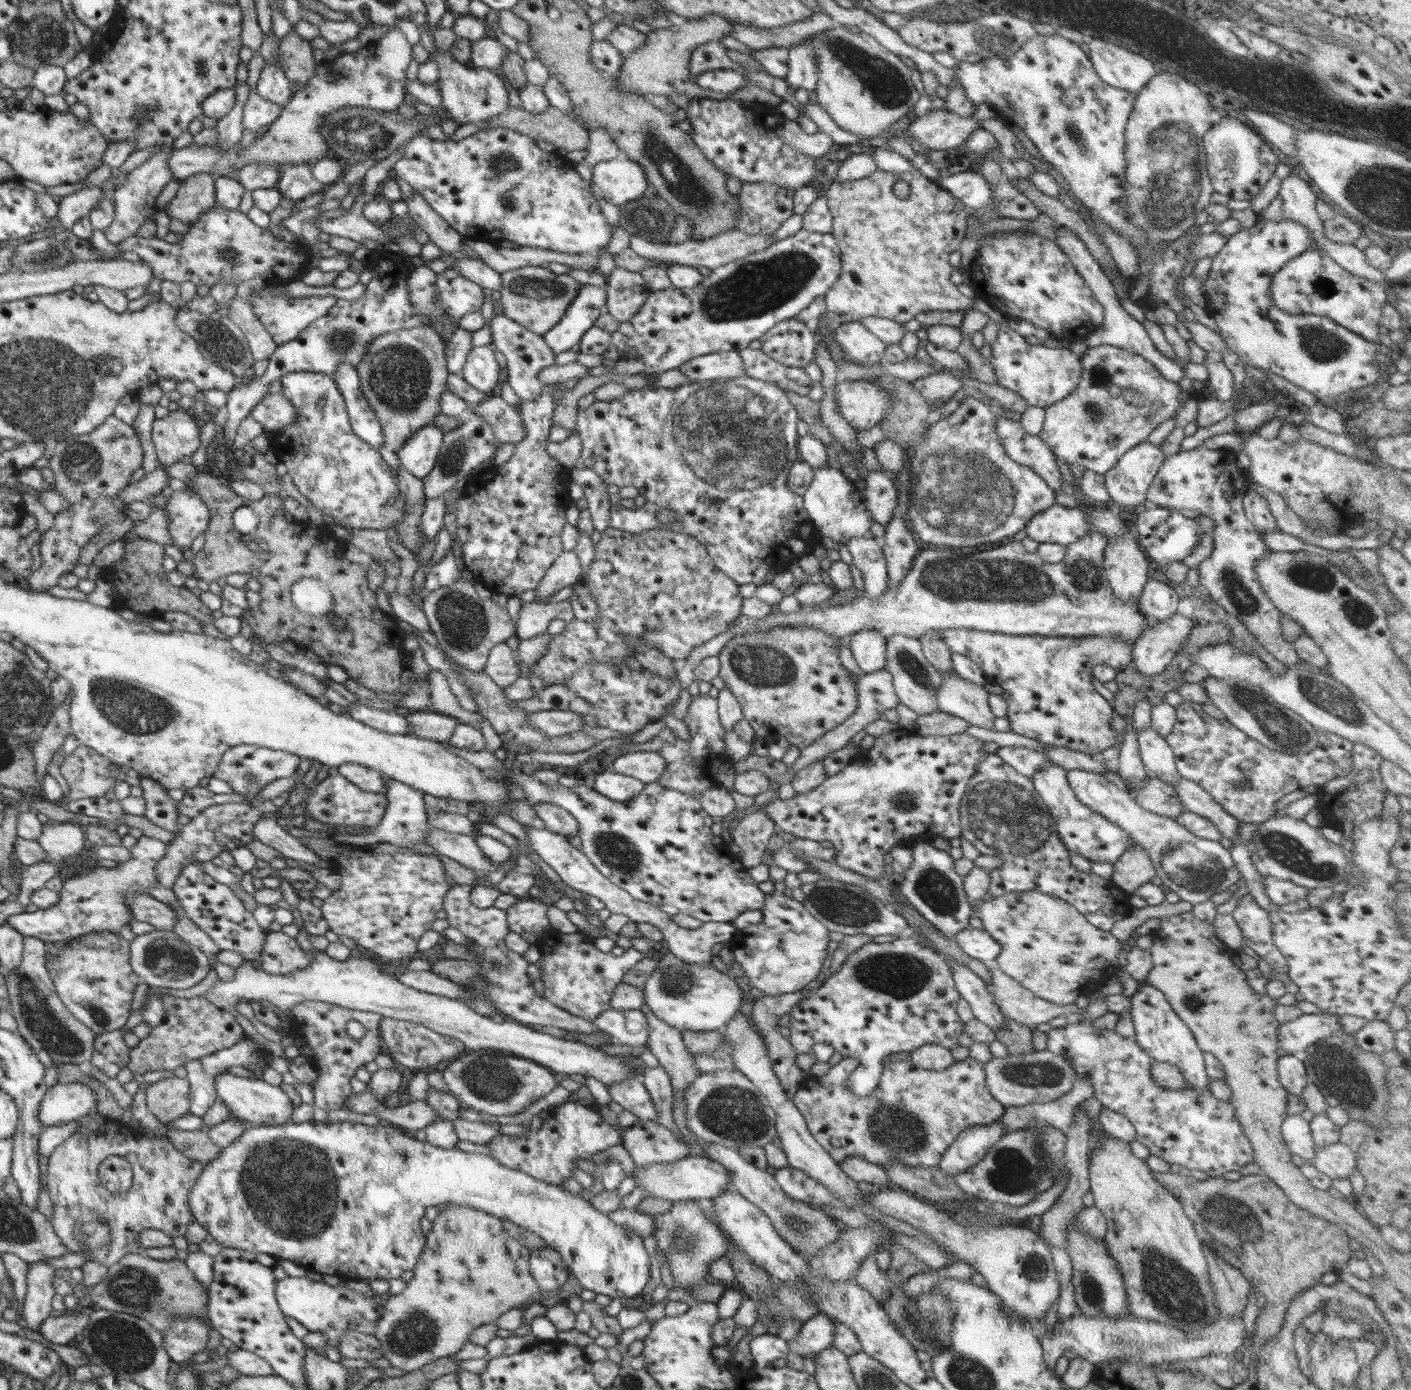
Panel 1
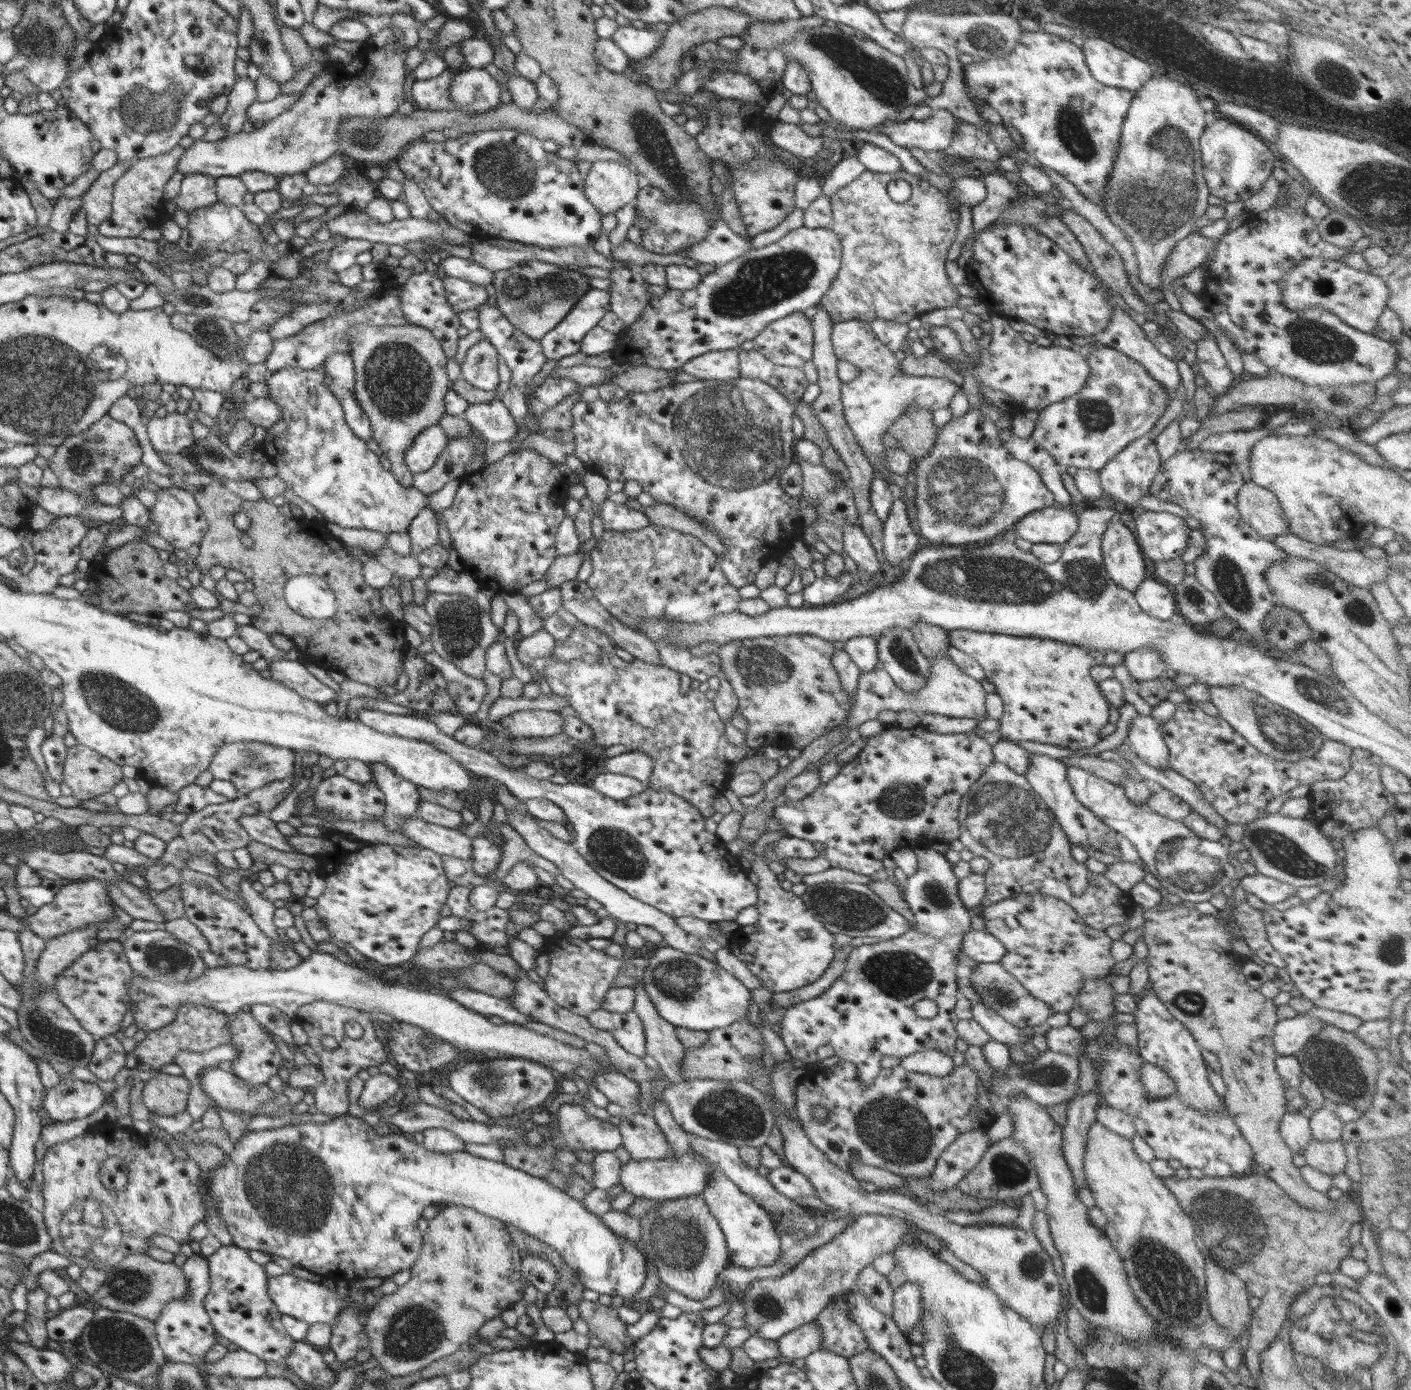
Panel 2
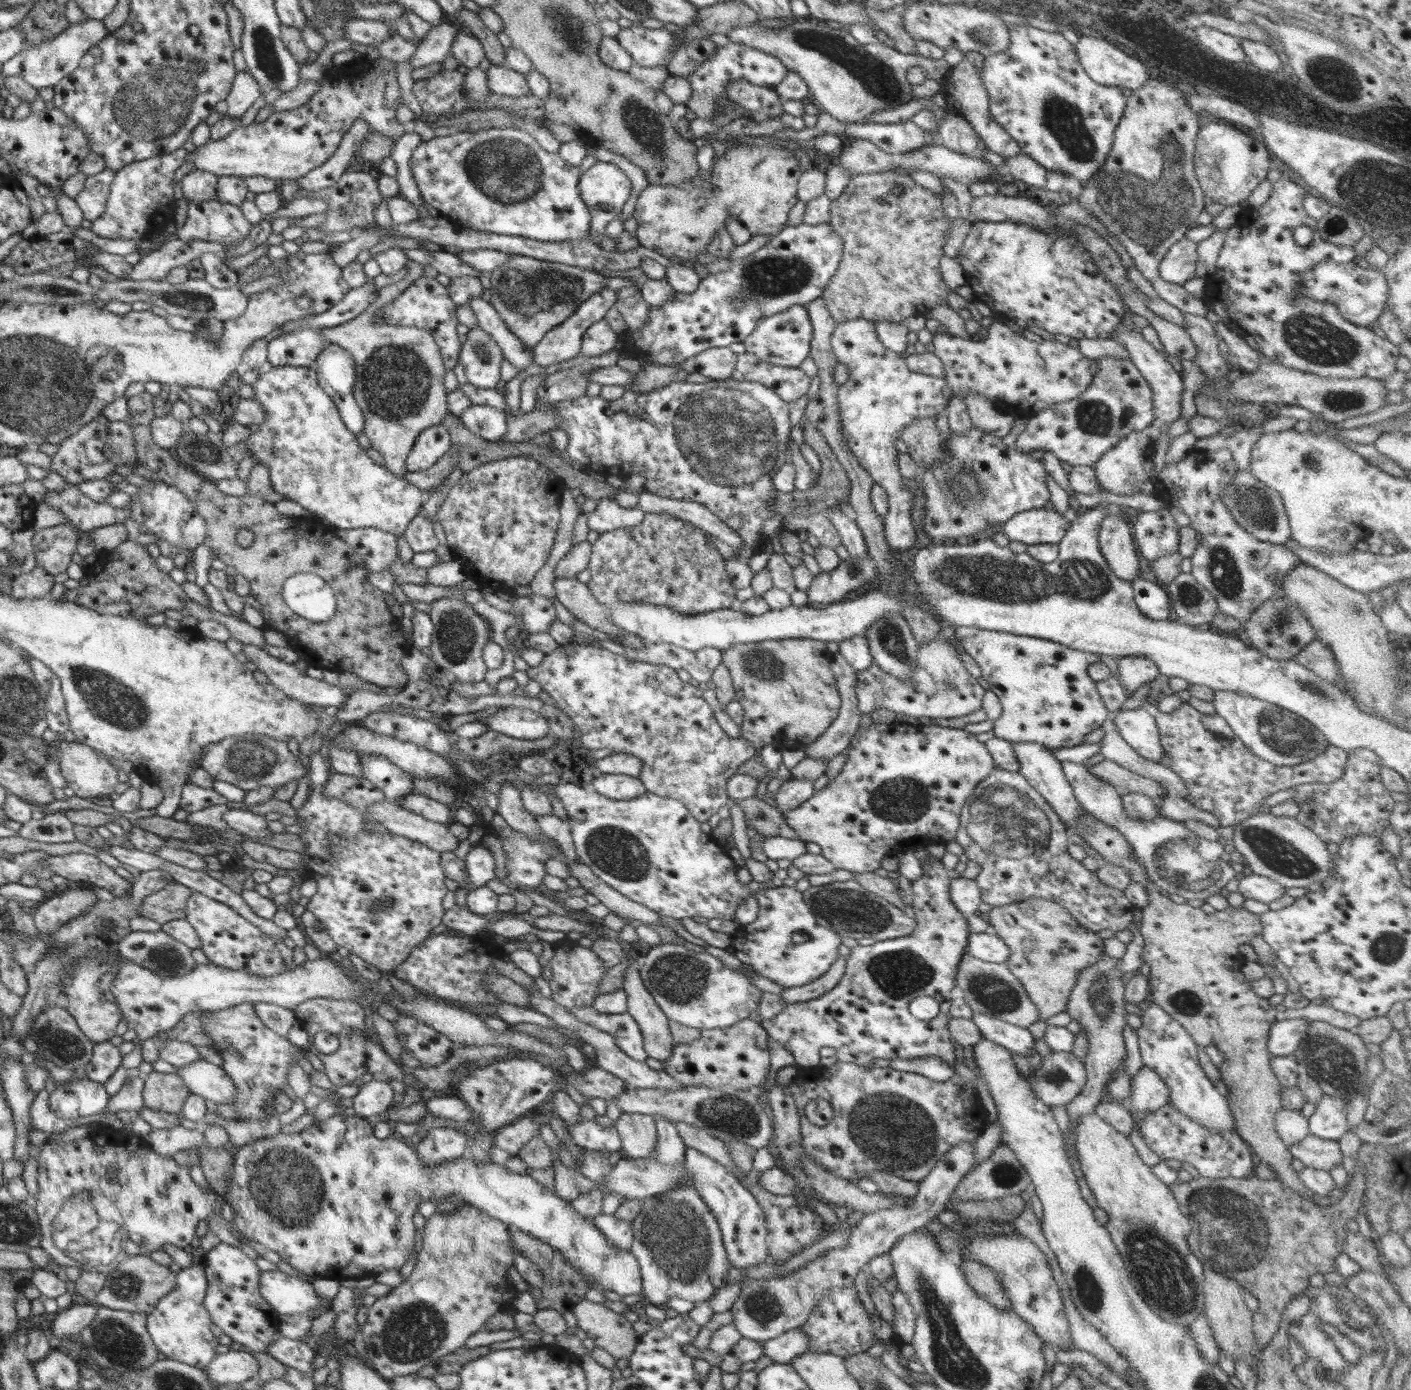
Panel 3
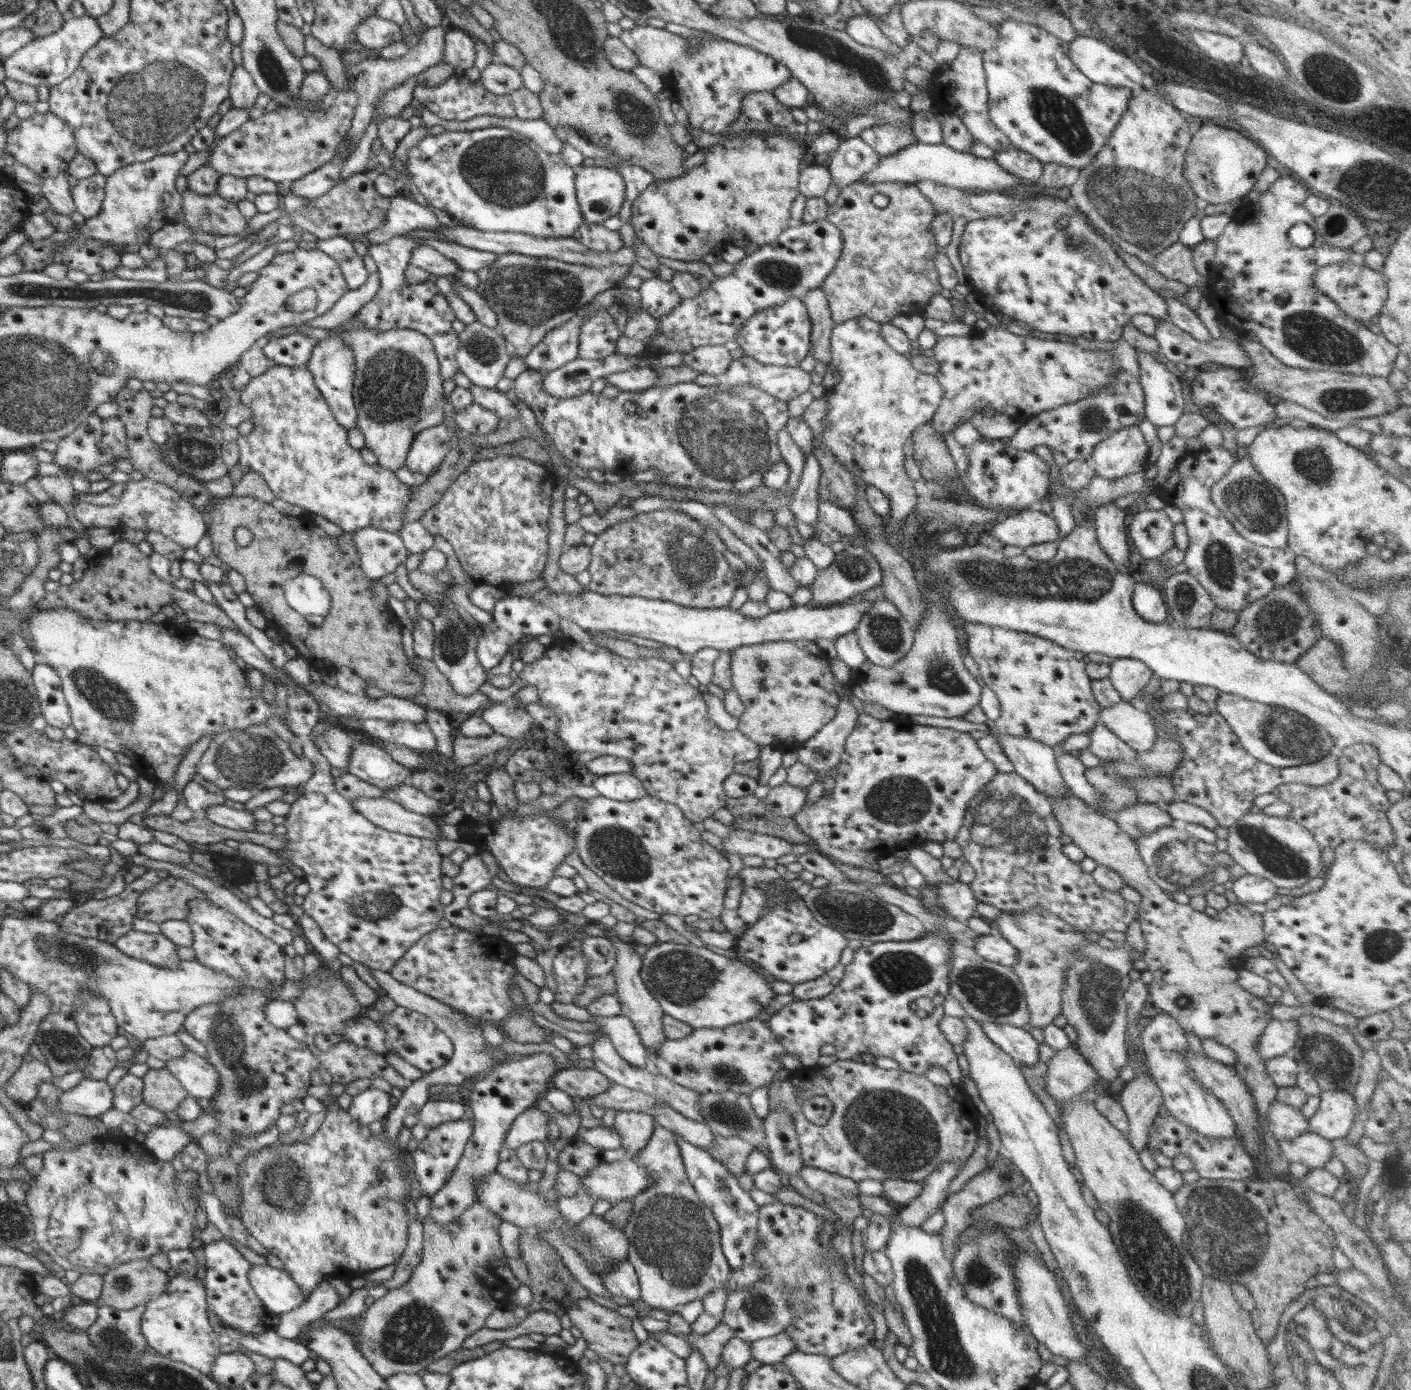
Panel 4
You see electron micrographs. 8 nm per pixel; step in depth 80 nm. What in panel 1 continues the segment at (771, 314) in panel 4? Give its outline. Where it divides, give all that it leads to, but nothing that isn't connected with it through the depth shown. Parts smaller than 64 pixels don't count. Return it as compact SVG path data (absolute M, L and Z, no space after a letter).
M796 316L773 326L759 341L764 355L785 366L804 369L814 361L815 333Z

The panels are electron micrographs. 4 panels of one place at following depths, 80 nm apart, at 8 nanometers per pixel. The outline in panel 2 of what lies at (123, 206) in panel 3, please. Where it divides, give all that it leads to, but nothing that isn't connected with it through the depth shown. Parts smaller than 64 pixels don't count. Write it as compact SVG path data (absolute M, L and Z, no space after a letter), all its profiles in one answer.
M176 146L172 151L140 158L132 162L128 169L113 186L112 214L108 220L99 224L98 232L108 238L134 238L141 236L146 227L160 227L172 217L172 206L164 200L164 186L177 172L178 162L184 154L184 147Z

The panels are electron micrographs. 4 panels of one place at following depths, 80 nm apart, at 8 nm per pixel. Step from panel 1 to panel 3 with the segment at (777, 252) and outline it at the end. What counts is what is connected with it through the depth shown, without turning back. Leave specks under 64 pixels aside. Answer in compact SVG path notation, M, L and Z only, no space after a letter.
M830 222L788 225L756 252L732 261L727 270L705 276L692 294L676 293L667 303L650 307L646 326L639 333L627 331L633 346L624 345L622 353L646 363L673 366L708 348L743 342L764 316L788 310L793 304L806 306L821 297L842 253L842 239Z

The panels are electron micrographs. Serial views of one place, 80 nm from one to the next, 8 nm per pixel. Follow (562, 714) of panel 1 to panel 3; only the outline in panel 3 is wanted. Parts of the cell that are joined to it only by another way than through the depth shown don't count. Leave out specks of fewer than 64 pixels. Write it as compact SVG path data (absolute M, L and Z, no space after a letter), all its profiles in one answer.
M499 707L484 722L492 730L524 740L539 739L551 732L546 717L540 716L536 711L518 707Z

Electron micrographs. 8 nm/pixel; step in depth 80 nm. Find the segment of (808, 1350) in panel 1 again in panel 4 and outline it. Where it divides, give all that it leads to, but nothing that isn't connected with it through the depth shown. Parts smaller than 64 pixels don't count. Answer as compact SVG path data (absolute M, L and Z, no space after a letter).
M784 1331L776 1336L762 1338L750 1343L752 1360L757 1360L762 1365L782 1363L794 1351L796 1351L796 1346L794 1346L790 1335Z

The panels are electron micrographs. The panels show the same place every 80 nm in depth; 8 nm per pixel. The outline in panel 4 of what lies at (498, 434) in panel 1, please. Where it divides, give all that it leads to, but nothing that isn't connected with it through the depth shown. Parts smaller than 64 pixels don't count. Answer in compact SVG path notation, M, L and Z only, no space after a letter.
M475 403L456 412L453 420L456 422L458 430L468 436L490 435L492 431L498 429L498 422L500 422L494 412Z

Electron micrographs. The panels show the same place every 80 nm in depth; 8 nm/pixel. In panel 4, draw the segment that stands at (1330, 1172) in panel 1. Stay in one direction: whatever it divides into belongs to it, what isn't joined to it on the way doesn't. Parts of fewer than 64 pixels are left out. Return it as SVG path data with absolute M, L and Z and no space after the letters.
M1306 1131L1292 1140L1277 1140L1281 1154L1291 1162L1300 1162L1310 1169L1325 1168L1325 1164L1335 1156L1335 1148L1327 1138Z

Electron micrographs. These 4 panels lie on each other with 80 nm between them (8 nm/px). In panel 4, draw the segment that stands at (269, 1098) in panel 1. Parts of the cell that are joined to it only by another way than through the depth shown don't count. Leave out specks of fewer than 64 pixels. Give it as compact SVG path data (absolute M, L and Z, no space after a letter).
M187 1049L180 1058L165 1063L165 1068L176 1076L190 1096L210 1099L219 1091L218 1071L193 1051Z

